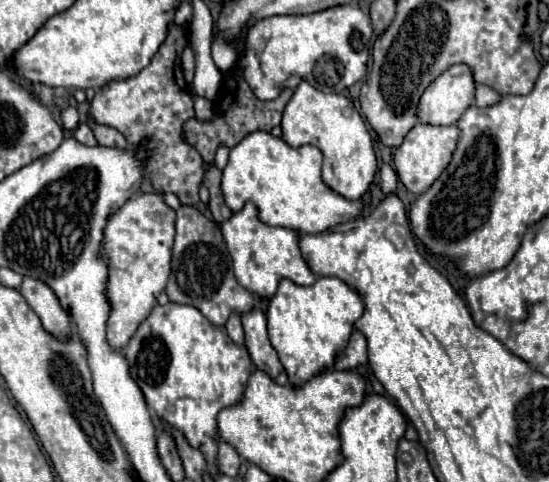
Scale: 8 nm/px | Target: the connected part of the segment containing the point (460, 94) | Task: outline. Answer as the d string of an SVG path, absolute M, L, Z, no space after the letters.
M456 64L424 90L418 102L418 120L432 126L450 126L472 102L472 72L466 64Z

